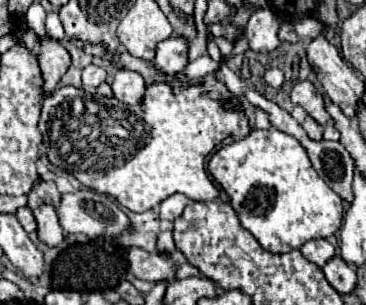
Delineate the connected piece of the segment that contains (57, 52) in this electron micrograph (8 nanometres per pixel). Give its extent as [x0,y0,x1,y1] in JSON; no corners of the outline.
[38,37,71,93]

